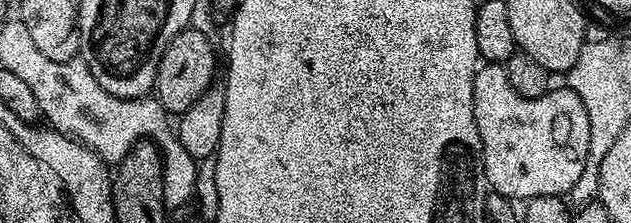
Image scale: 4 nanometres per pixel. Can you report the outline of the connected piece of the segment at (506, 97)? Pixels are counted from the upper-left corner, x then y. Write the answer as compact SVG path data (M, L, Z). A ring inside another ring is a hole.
M487 62L476 71L473 114L490 191L512 202L526 202L542 196L566 197L573 190L589 154L589 114L572 88L558 88L541 98L521 98L509 86L503 64Z

